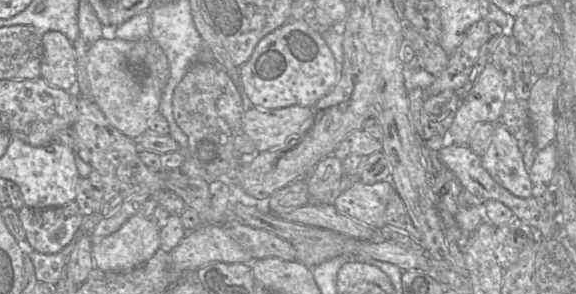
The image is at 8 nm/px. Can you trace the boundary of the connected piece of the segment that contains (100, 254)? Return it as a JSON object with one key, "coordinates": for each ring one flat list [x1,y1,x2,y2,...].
{"coordinates":[[134,215,116,232,102,239,92,247,94,266,103,271,125,272,148,261,160,248,159,229,150,219]]}

